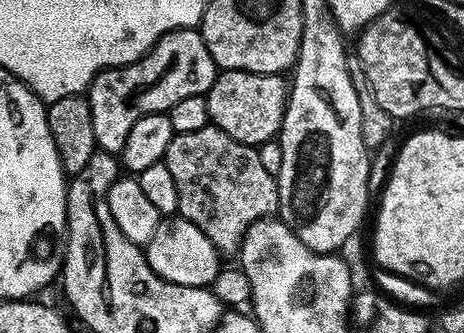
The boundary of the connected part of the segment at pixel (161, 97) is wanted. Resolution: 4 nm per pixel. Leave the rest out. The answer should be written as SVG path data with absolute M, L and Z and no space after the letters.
M178 28L166 32L136 64L98 72L85 95L93 114L93 134L98 151L122 153L125 138L137 118L154 112L170 112L181 98L206 96L217 69L203 41L202 31Z

